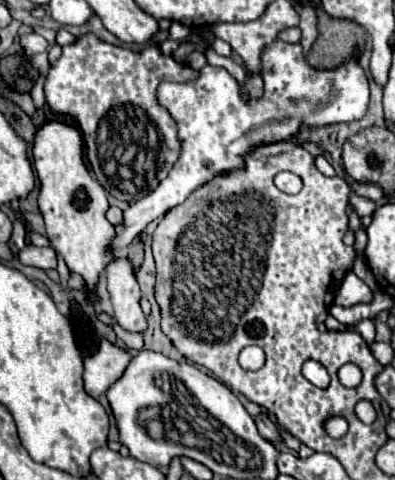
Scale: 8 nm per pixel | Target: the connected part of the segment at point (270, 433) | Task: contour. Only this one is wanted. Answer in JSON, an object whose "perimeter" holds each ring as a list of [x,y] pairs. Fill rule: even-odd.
{"perimeter":[[[260,415],[260,417],[256,419],[256,425],[258,425],[258,431],[260,431],[260,435],[262,435],[264,439],[268,439],[268,441],[278,441],[278,439],[280,439],[280,433],[278,433],[276,423],[272,423],[266,415]]]}

